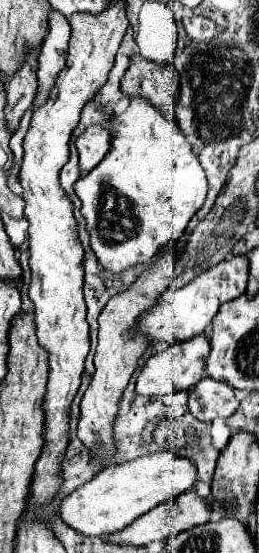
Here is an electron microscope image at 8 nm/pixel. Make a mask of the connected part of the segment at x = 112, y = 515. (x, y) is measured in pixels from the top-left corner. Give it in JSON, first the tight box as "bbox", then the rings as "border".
{"bbox":[60,451,196,535],"border":[[[156,451],[134,461],[108,465],[104,471],[96,473],[92,481],[78,487],[60,505],[60,517],[84,535],[106,535],[116,533],[134,523],[138,517],[148,513],[168,499],[192,489],[196,483],[196,465],[182,455],[172,451]]]}

